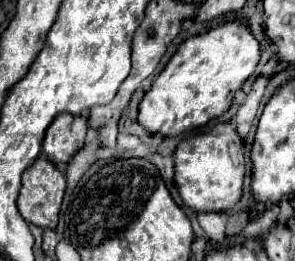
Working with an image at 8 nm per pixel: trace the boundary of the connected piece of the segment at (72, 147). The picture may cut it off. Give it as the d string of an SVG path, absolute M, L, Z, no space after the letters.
M59 115L47 129L43 139L45 157L55 163L69 163L75 153L85 145L87 119L81 115Z

